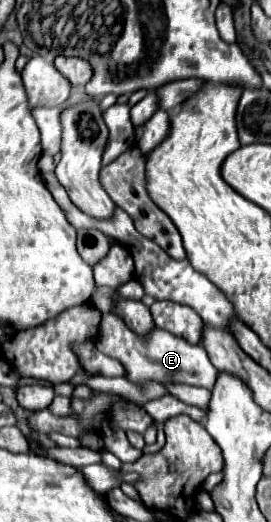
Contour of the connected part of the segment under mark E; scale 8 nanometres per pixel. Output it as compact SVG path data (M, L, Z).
M104 313L96 337L96 347L104 355L120 361L126 369L126 379L132 383L146 383L146 381L158 381L158 383L186 383L196 387L210 389L214 385L214 375L218 375L216 367L206 359L206 351L202 351L200 345L186 343L184 339L178 339L176 335L170 335L168 331L162 331L154 327L146 335L138 335L122 323L120 317L112 313Z

